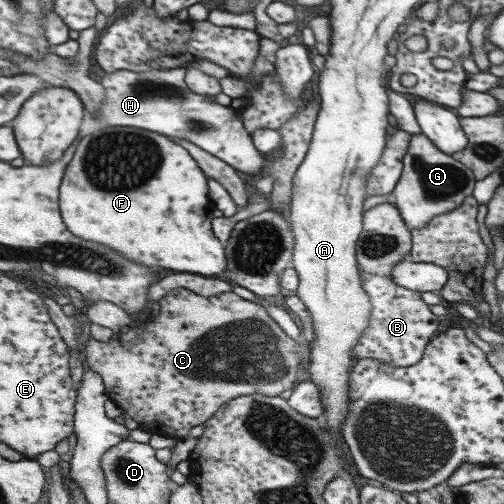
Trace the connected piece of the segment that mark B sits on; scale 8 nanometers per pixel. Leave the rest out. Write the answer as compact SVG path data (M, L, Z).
M369 274L361 279L361 286L369 296L373 310L369 313L368 328L364 329L353 347L353 356L357 359L373 358L395 367L415 365L437 330L437 316L429 312L429 305L425 304L419 291L397 285L391 275Z

